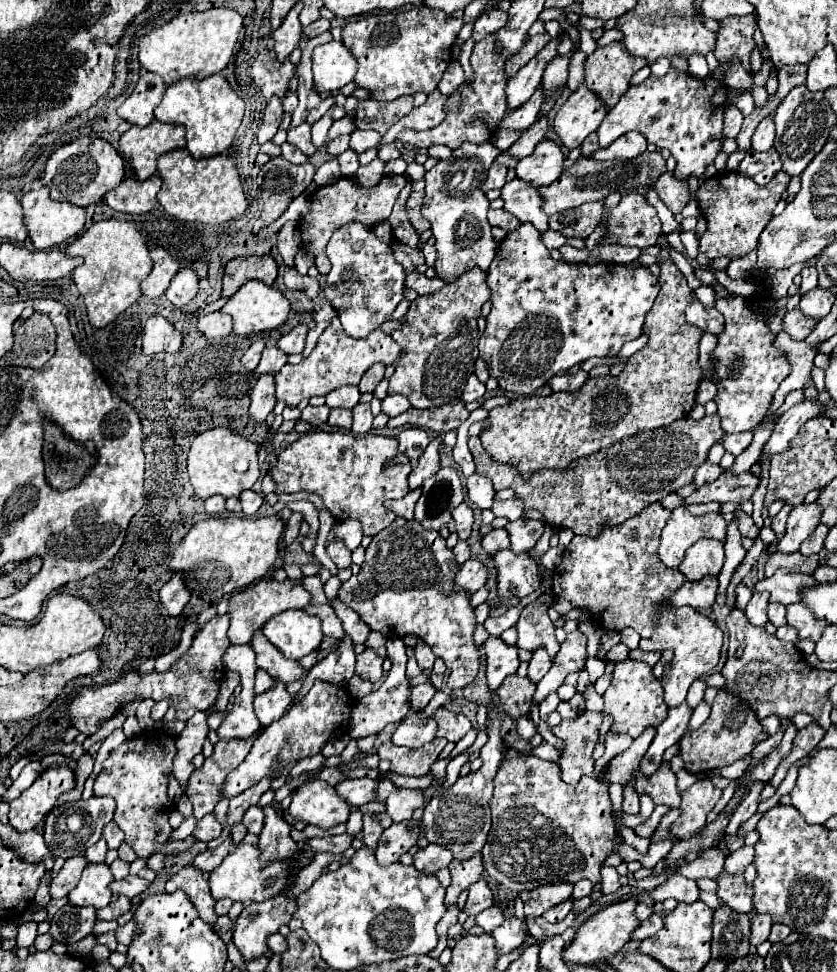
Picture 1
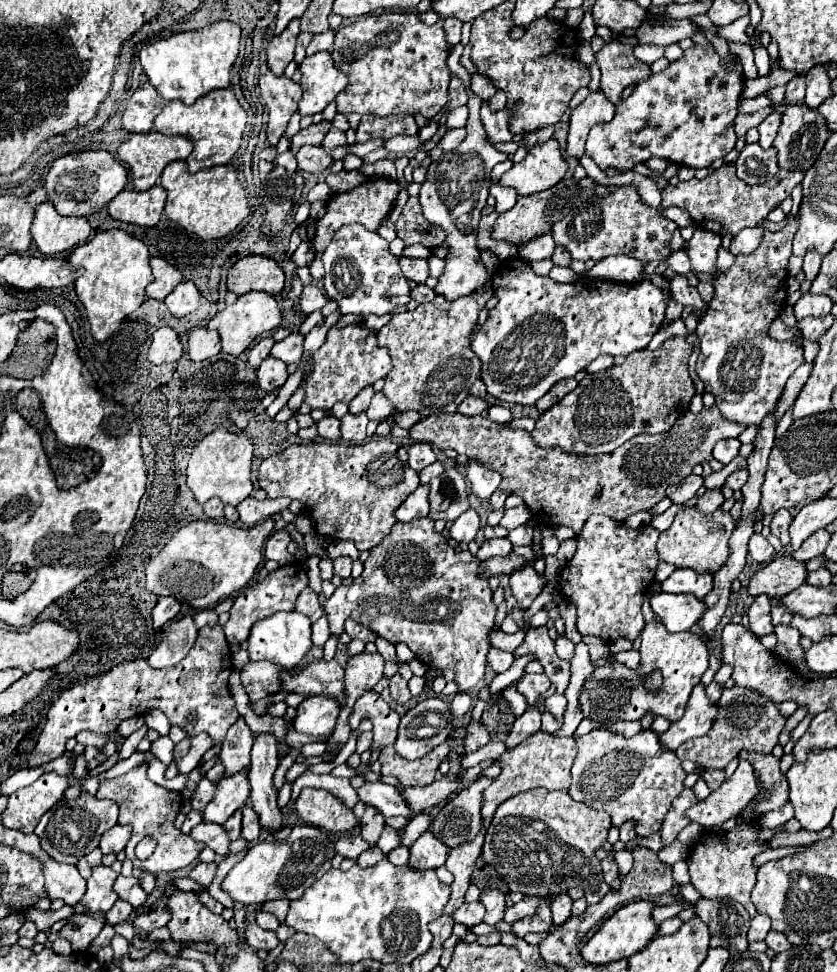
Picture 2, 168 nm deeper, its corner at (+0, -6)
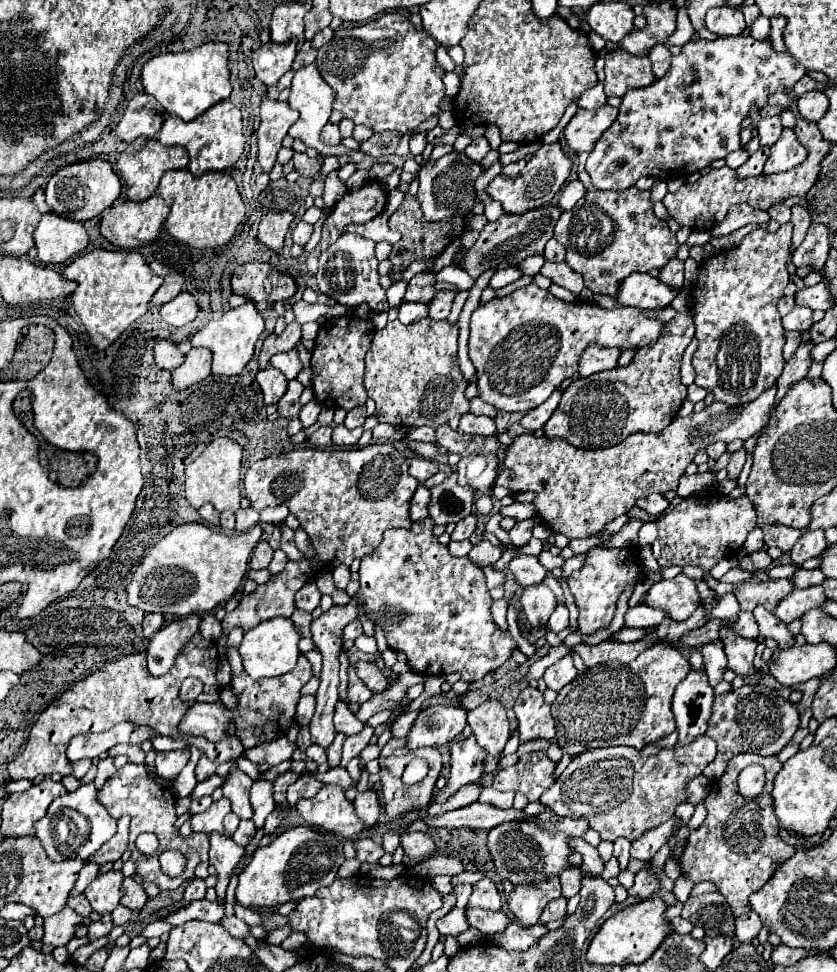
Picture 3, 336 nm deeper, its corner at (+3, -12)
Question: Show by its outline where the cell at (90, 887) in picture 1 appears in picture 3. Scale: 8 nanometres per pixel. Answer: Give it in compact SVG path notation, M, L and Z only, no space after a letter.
M120 871L98 873L98 877L86 887L84 895L96 913L106 915L106 913L112 913L120 905L122 879L124 879L124 875Z

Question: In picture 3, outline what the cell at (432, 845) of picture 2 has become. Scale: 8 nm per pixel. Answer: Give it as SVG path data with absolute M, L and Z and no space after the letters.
M402 833L400 845L404 847L404 853L412 859L424 861L436 851L436 845L428 833Z

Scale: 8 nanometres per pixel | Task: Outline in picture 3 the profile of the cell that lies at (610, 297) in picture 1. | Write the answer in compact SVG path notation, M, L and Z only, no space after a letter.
M534 283L516 289L502 299L492 299L490 303L480 305L470 317L470 361L474 363L478 373L478 395L500 411L530 411L542 405L564 379L570 379L578 371L578 359L582 357L582 351L586 351L586 347L598 343L602 347L618 347L620 351L626 351L642 349L654 343L654 339L662 335L664 321L660 321L658 317L650 317L648 313L660 311L662 307L644 311L638 307L604 309L588 301L568 303L556 299L550 291L538 289Z

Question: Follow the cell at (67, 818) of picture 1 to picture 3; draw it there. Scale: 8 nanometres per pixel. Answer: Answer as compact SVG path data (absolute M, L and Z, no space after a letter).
M94 783L80 785L74 793L66 793L54 799L52 805L48 807L48 813L40 821L36 821L34 825L36 837L40 839L48 859L56 863L66 861L66 859L88 861L102 847L102 843L114 835L116 819L110 817L106 807L102 807L102 803L98 803L96 793L98 791Z

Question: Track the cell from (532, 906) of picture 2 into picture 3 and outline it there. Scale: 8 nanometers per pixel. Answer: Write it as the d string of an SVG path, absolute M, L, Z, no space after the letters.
M466 909L468 921L472 927L476 927L478 931L482 931L484 935L494 935L502 929L506 929L506 923L510 923L512 919L504 913L492 913L492 911L484 911L484 909Z

